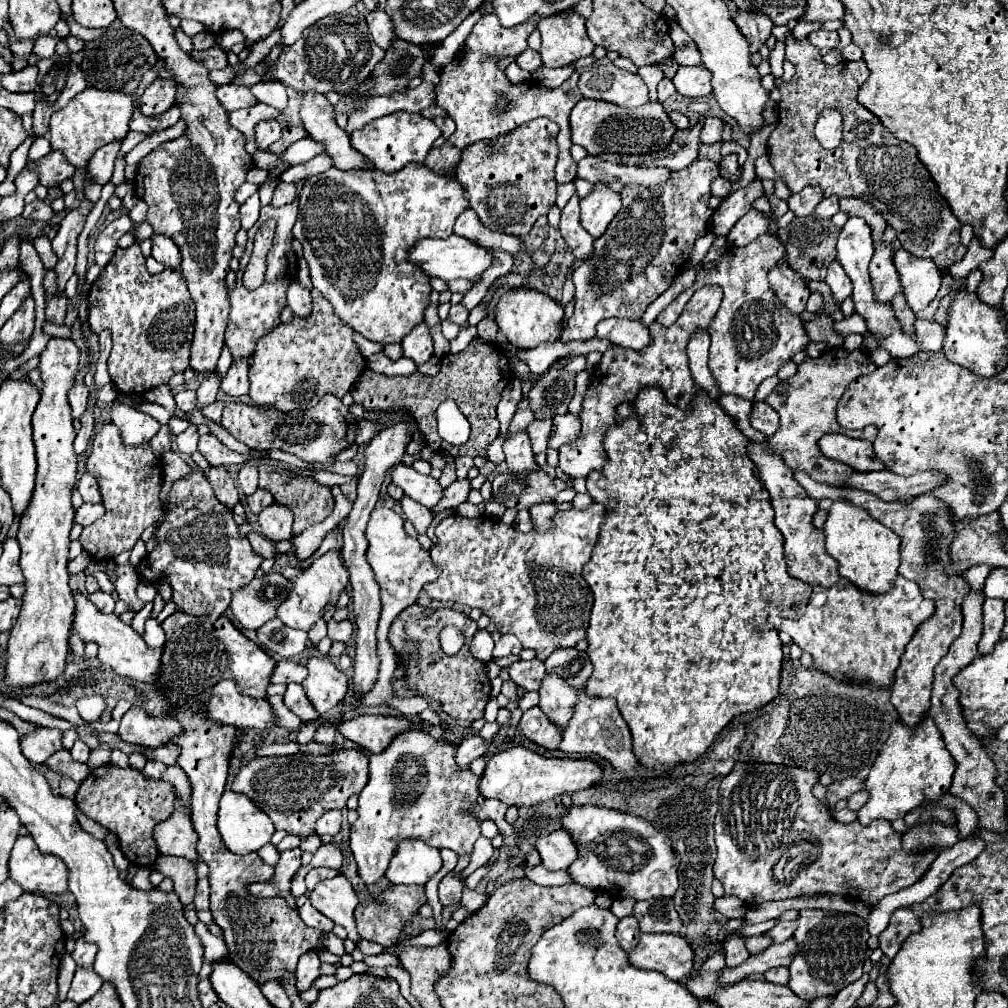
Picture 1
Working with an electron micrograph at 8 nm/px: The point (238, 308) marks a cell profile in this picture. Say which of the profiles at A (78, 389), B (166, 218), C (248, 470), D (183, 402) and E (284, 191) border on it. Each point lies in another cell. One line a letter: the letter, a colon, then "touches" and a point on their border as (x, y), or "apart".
A: apart
B: touches (228, 317)
C: apart
D: apart
E: touches (284, 204)

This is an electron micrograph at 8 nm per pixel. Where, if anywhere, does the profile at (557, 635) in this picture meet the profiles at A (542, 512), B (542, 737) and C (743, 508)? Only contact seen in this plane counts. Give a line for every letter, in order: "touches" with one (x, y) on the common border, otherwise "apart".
A: touches (551, 524)
B: apart
C: touches (588, 561)

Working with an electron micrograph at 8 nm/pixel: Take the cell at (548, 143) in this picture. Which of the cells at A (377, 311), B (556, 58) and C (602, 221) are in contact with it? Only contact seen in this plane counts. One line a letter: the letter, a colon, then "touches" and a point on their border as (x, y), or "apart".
A: touches (464, 189)
B: apart
C: apart

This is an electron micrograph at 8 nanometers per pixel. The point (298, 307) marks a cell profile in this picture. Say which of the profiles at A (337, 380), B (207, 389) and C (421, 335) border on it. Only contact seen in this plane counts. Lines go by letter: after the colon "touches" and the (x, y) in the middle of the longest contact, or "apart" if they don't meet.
A: touches (311, 311)
B: apart
C: apart

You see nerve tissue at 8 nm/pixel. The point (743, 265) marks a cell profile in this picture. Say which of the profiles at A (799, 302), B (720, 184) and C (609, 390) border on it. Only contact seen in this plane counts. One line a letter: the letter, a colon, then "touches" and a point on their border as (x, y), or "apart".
A: touches (776, 295)
B: apart
C: touches (690, 298)

